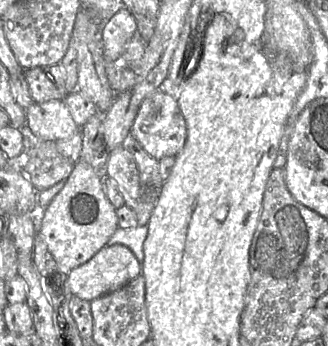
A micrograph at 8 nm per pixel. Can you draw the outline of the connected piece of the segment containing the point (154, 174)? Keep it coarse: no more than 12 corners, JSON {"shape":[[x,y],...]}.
{"shape":[[132,135],[124,147],[135,159],[142,199],[156,203],[163,184],[159,161]]}

